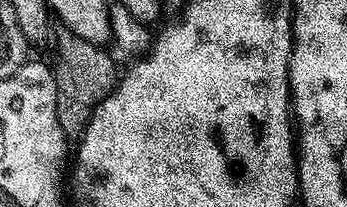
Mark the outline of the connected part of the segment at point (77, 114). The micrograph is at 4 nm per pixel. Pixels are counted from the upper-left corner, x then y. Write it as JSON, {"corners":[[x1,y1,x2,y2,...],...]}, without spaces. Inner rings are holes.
{"corners":[[60,28,54,34,54,41,53,72,57,83,57,119,61,123,61,131,68,139,78,139,87,130,93,111,117,84,115,61,106,53,106,48,95,46,65,28]]}

